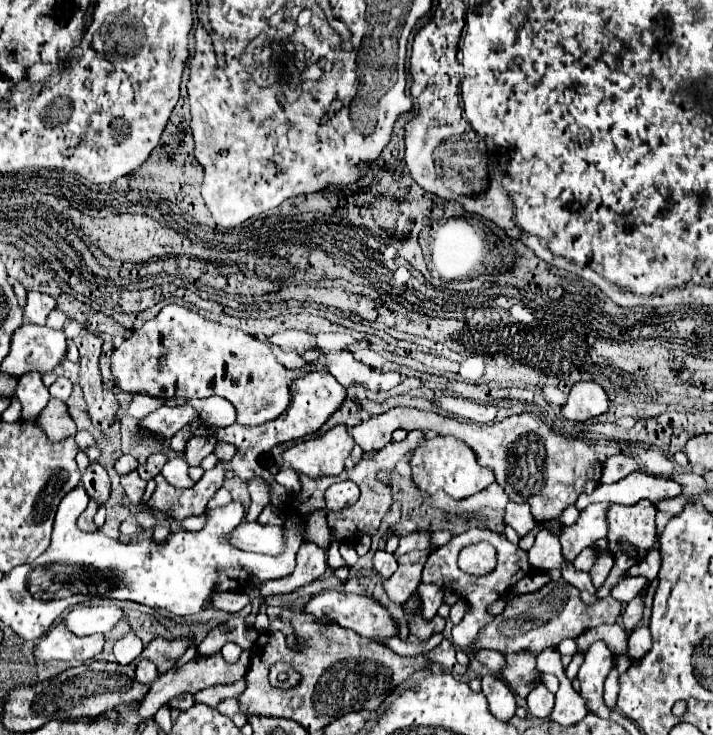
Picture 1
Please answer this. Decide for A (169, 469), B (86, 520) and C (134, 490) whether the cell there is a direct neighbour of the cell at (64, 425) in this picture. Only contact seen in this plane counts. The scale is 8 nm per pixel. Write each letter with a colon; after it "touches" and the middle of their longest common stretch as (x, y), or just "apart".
A: apart
B: apart
C: apart

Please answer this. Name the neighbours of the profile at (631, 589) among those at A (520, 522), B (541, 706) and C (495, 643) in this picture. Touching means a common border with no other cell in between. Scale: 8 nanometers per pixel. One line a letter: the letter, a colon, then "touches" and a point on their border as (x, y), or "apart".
A: apart
B: apart
C: touches (615, 598)

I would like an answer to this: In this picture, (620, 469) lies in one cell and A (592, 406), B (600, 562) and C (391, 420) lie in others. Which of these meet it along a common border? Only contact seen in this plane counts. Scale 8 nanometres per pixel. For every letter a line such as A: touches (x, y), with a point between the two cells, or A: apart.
A: apart
B: apart
C: touches (601, 473)

